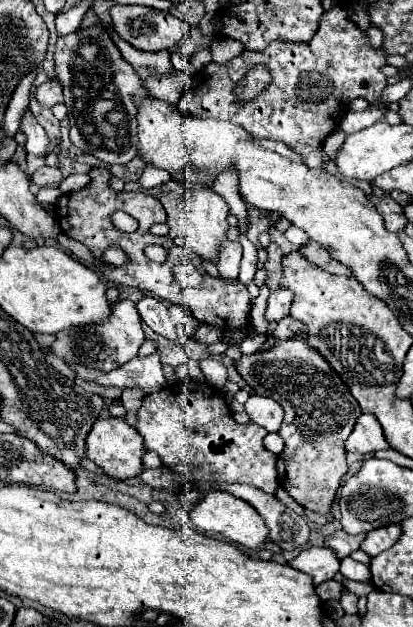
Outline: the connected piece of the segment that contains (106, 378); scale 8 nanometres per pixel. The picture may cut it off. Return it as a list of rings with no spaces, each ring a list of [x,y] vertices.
[[[159,351],[147,355],[147,357],[133,357],[123,367],[111,371],[111,373],[97,373],[93,369],[85,369],[81,365],[71,365],[79,377],[83,379],[95,379],[101,385],[113,385],[113,387],[141,387],[145,393],[153,393],[165,385]]]

